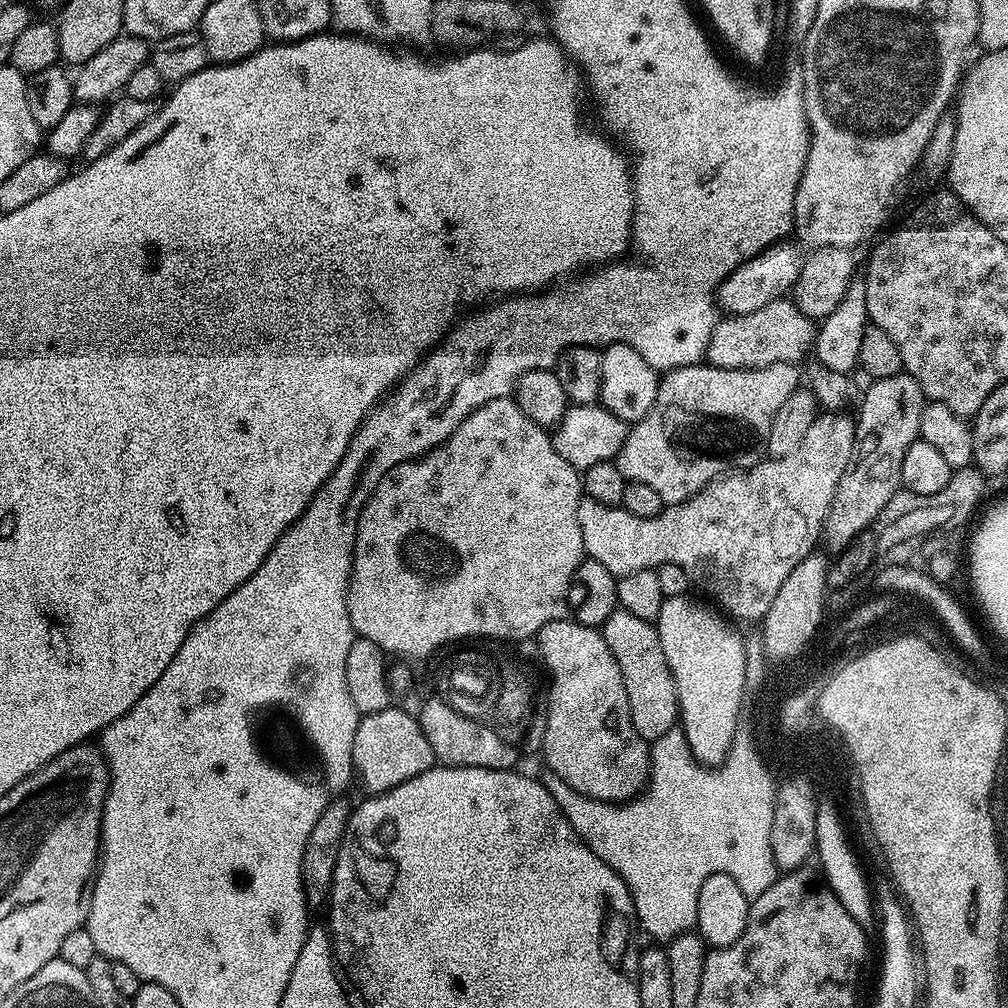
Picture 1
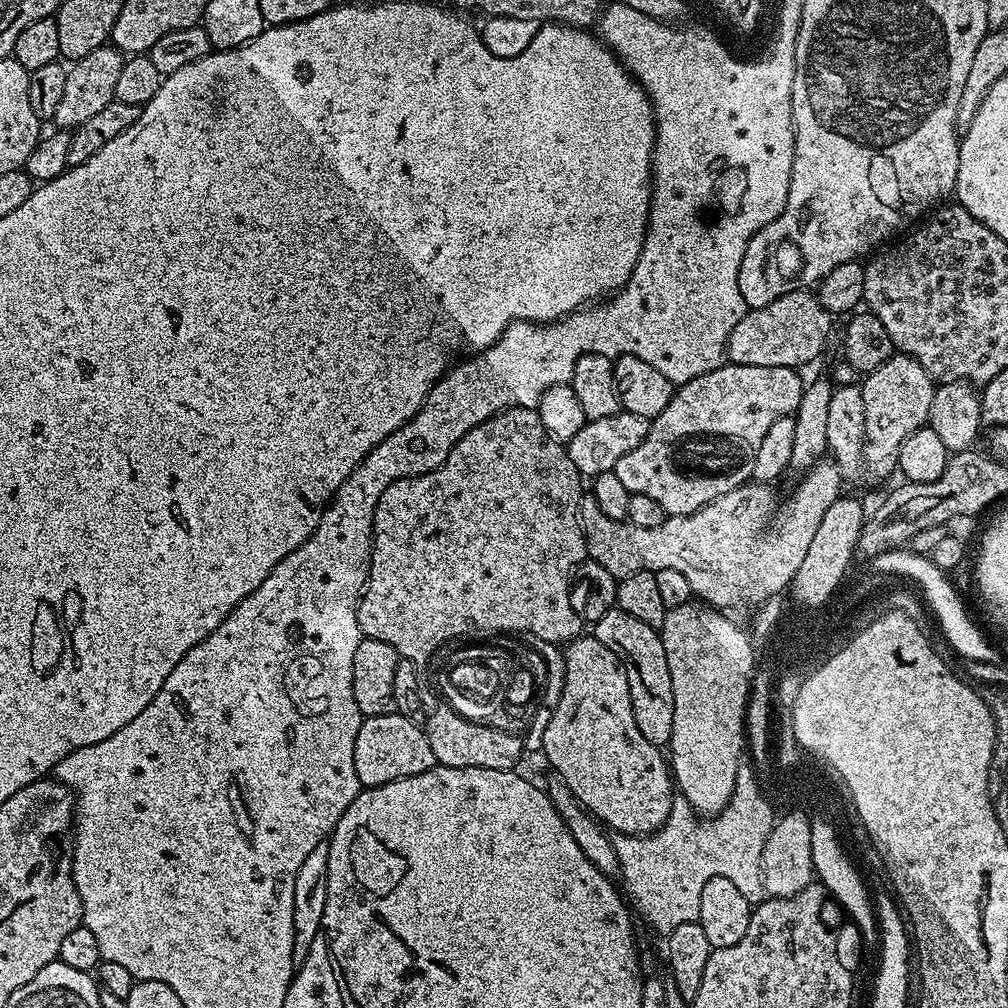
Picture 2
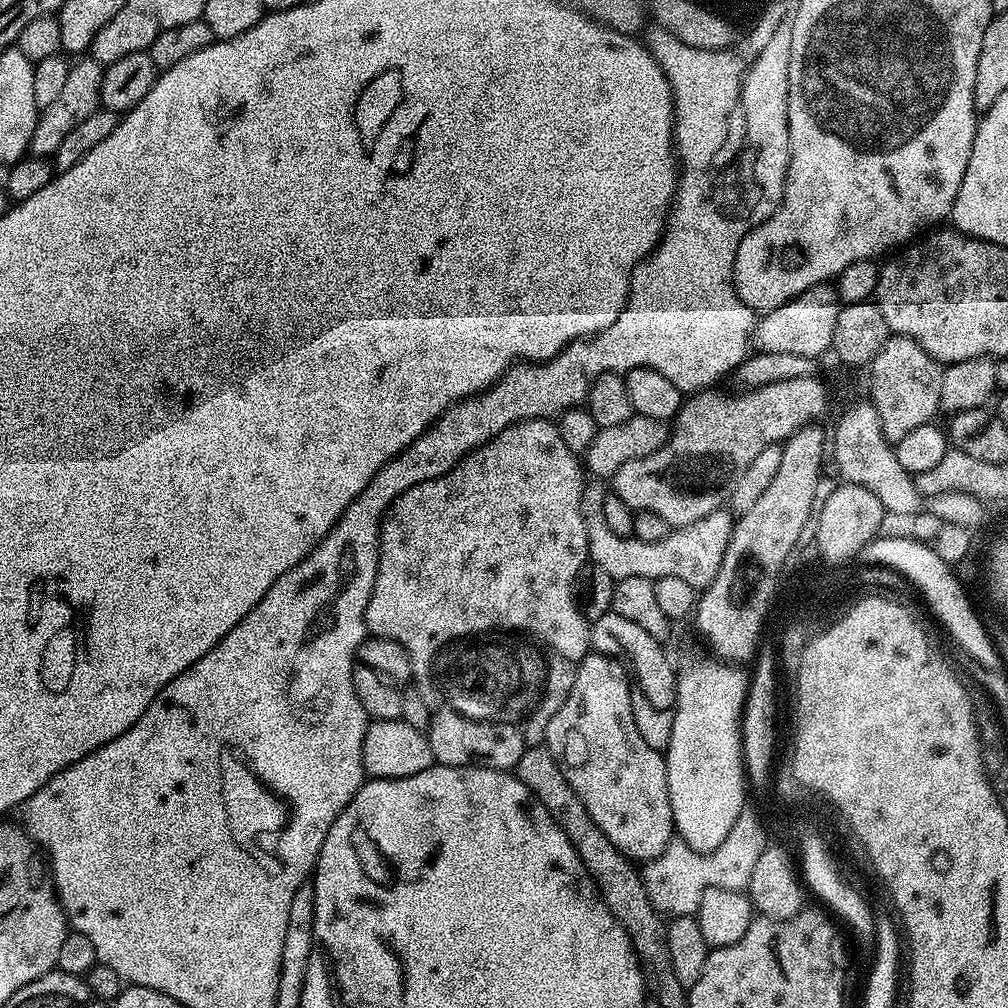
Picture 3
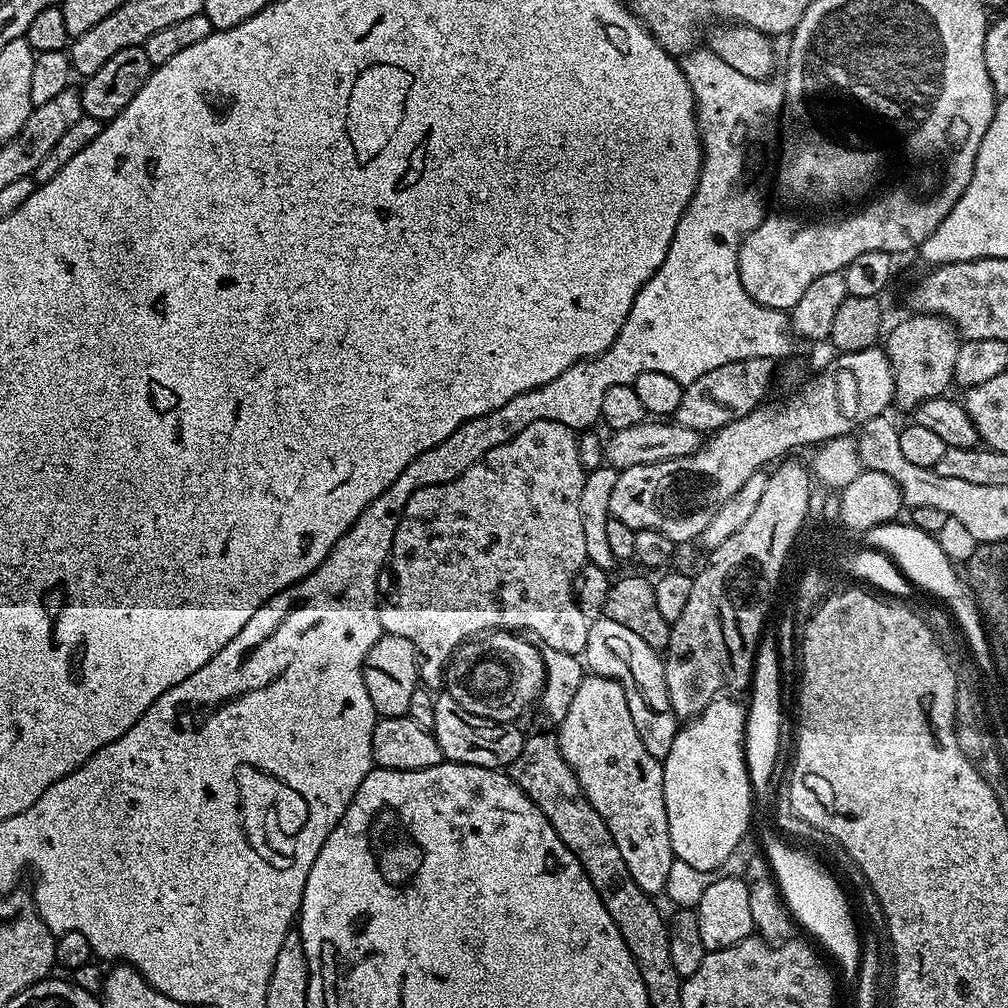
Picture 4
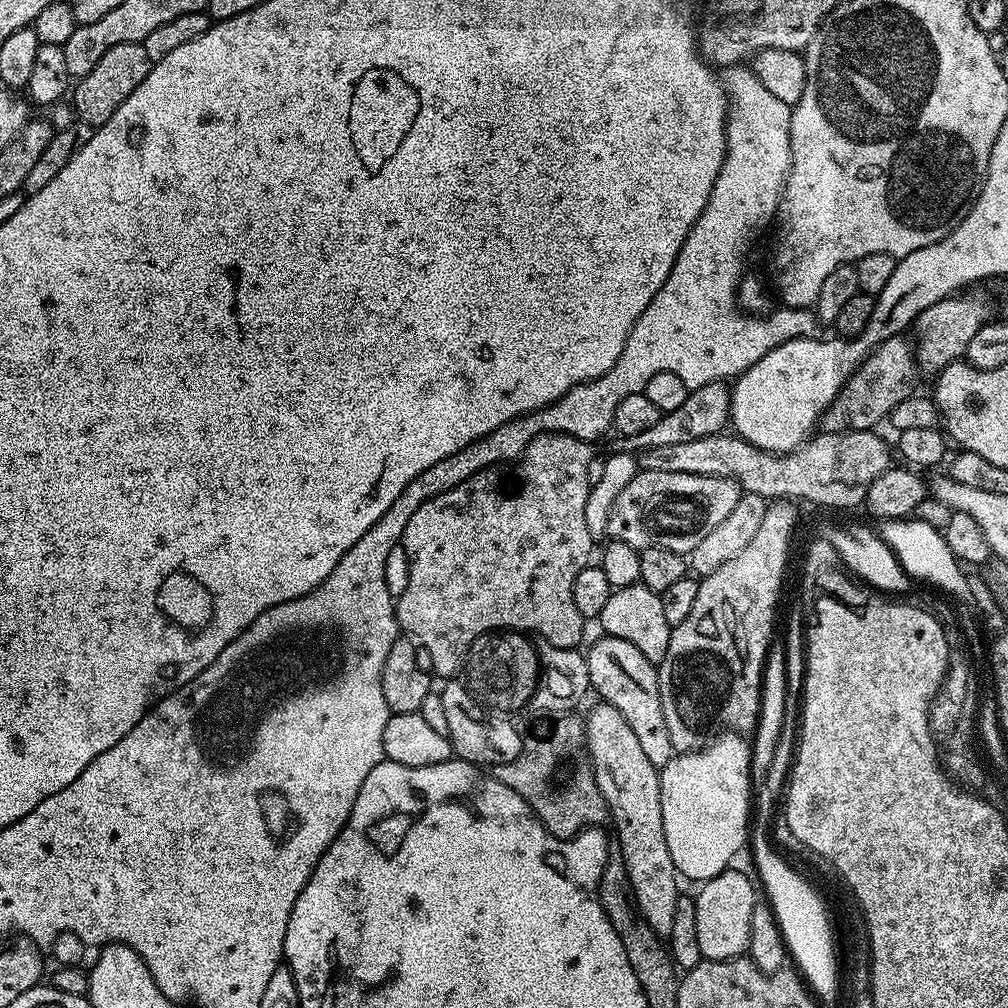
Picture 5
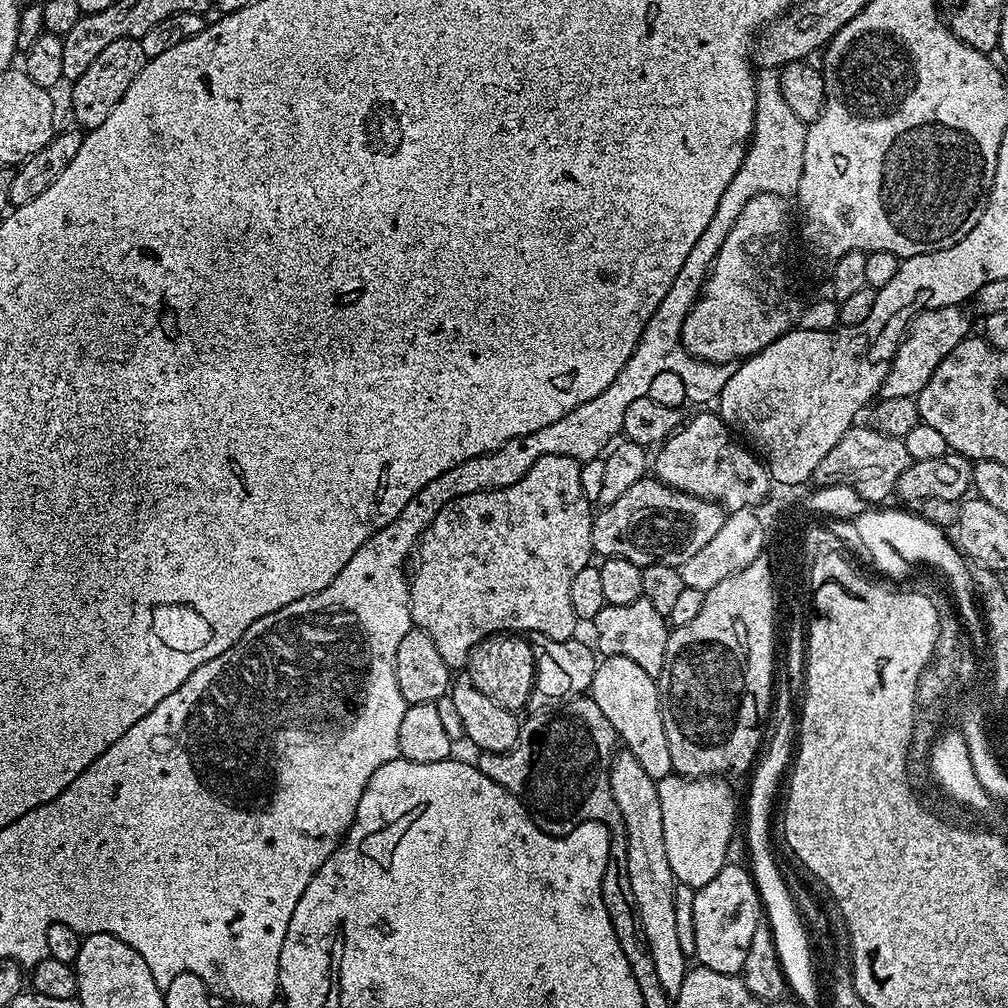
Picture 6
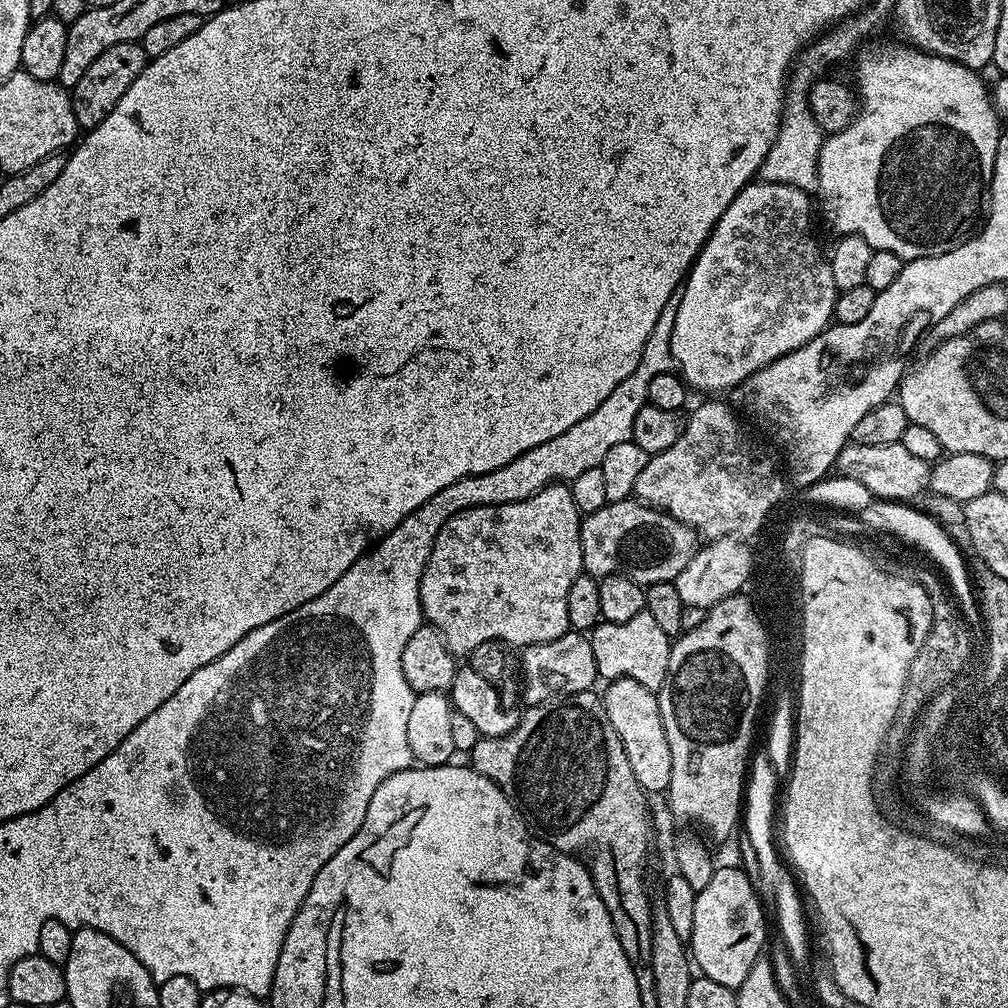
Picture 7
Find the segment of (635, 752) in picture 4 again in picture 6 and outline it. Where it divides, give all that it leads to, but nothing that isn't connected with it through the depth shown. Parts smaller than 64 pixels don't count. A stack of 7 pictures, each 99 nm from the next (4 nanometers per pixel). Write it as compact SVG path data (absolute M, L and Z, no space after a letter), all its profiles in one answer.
M627 750L615 753L608 773L610 790L620 811L622 832L628 835L628 877L632 900L636 903L636 918L640 921L640 931L648 944L650 958L654 958L658 982L662 982L662 990L666 990L668 996L675 998L678 990L682 990L690 960L682 954L682 945L678 943L678 929L674 919L674 894L678 881L666 858L662 803L659 802L657 781L652 780L646 770L642 770L642 766L638 766L638 758L634 758L634 754Z

